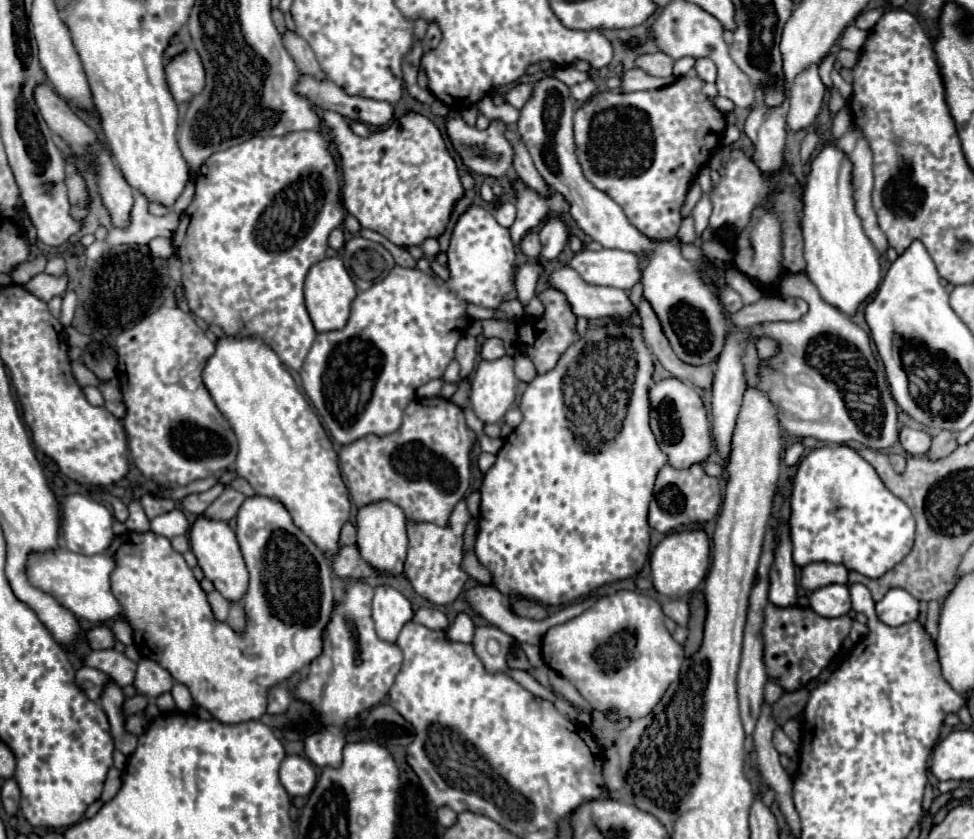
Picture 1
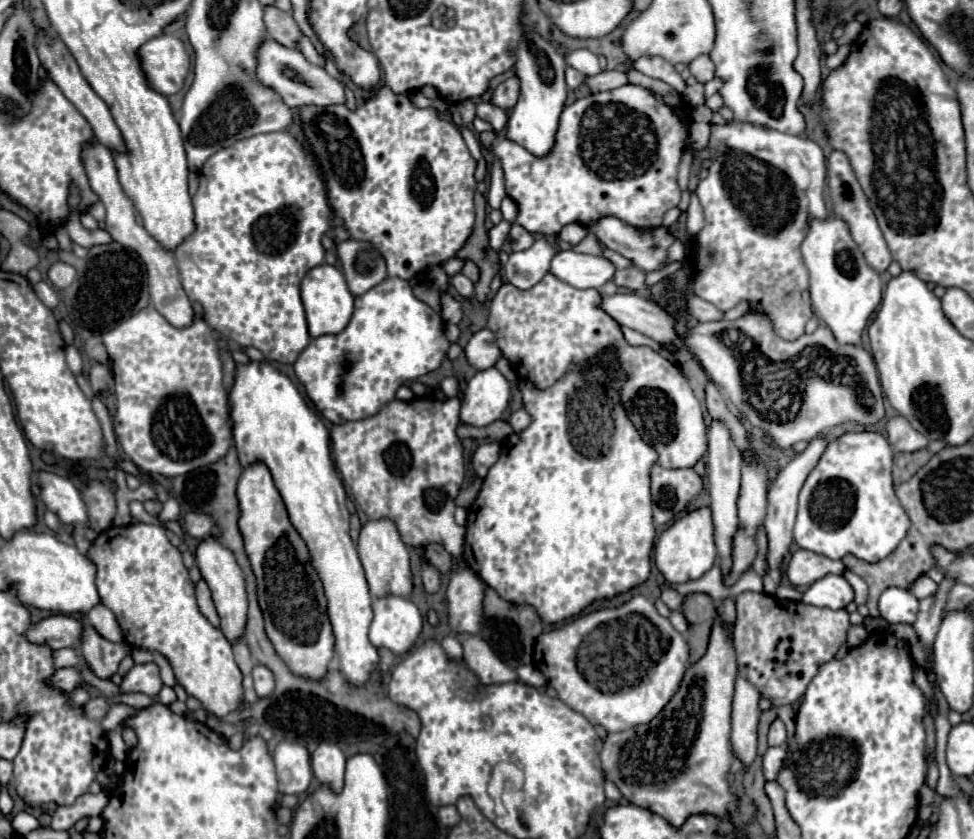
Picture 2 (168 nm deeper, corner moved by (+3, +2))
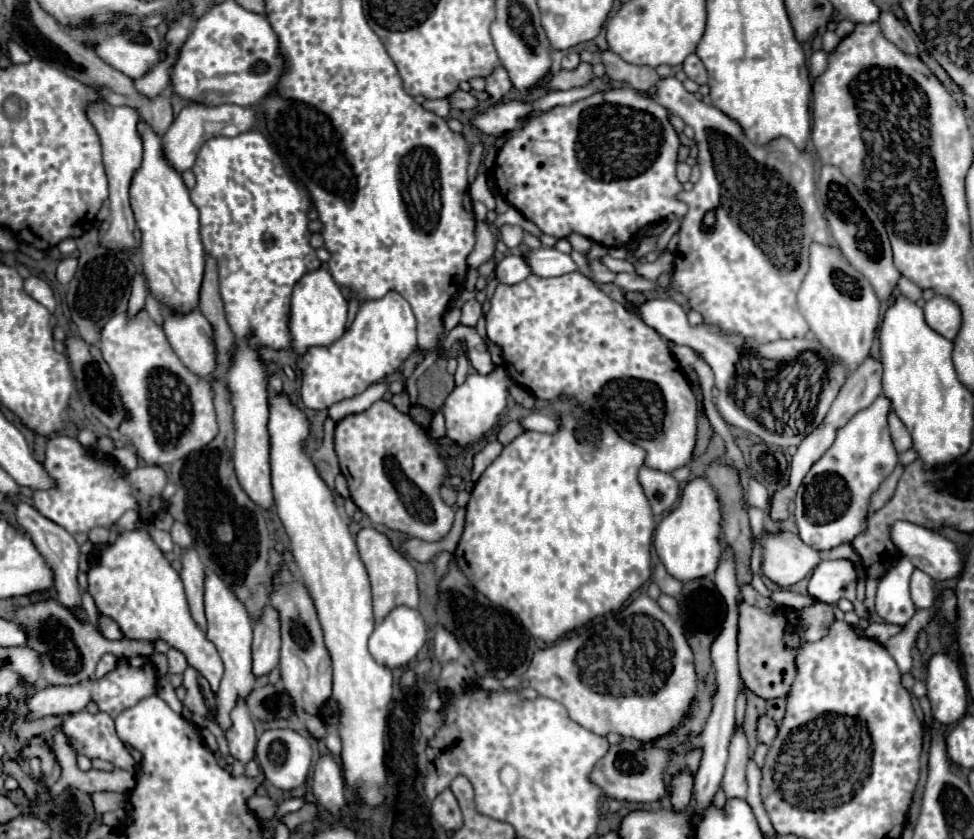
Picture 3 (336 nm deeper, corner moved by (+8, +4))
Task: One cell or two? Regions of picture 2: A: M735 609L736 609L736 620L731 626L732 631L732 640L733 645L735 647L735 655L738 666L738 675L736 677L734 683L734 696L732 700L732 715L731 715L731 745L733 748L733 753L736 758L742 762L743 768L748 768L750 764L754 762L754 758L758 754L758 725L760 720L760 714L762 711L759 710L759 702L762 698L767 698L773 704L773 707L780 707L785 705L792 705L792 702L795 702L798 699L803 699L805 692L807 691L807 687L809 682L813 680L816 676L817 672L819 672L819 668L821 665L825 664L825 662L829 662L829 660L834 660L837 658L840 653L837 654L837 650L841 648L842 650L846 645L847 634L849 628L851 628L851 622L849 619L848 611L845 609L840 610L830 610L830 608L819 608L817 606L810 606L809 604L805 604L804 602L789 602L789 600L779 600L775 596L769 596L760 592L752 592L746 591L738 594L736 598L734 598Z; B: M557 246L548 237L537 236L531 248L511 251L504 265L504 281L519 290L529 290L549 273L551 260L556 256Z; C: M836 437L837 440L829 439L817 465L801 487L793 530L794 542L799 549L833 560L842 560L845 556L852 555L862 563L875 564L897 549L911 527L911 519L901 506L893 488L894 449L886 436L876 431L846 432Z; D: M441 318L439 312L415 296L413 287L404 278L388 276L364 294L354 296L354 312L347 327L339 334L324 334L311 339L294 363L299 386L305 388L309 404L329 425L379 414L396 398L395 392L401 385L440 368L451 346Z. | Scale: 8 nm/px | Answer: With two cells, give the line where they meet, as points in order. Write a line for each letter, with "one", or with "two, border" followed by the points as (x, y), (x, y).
A: two, border (738, 674), (740, 673), (762, 696)
B: one
C: one
D: one

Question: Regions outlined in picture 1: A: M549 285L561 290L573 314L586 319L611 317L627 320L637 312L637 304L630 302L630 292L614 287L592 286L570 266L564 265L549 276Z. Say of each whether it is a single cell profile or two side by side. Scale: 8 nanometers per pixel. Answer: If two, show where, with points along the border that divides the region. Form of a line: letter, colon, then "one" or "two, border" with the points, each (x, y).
A: one

